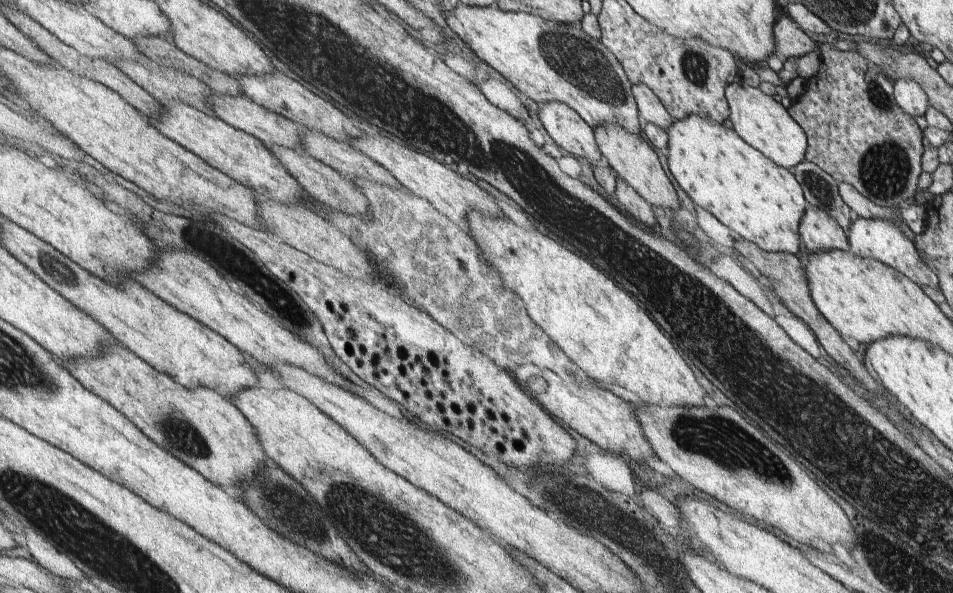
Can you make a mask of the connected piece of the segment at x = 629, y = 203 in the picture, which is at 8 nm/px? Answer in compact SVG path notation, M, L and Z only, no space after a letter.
M616 176L615 184L613 201L617 203L620 209L626 210L625 214L632 216L634 222L642 222L650 228L657 226L651 205L636 190L633 190L630 184L626 184L622 178Z

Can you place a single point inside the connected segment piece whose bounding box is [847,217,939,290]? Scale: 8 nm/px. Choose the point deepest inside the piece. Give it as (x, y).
(882, 240)

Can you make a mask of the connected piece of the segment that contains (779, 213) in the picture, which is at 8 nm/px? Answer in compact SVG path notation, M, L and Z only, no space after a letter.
M686 116L666 132L670 172L696 205L766 252L797 255L802 250L800 220L809 205L791 170L768 160L732 128L706 116Z

